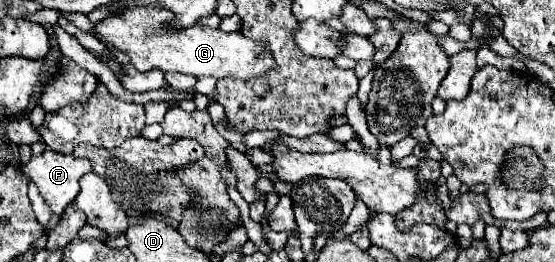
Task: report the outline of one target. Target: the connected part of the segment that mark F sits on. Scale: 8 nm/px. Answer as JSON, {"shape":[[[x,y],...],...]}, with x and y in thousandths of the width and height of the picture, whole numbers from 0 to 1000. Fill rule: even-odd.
{"shape":[[[77,576],[34,637],[49,683],[63,691],[77,760],[95,813],[114,821],[124,775],[139,752],[142,683],[164,653],[160,607],[139,607],[103,576]]]}

